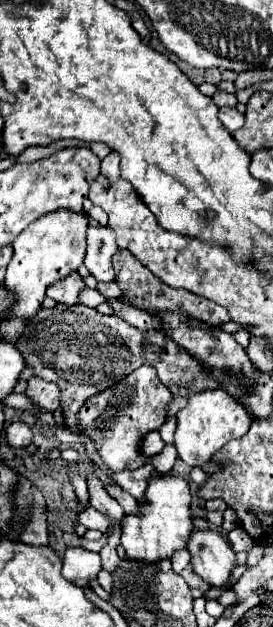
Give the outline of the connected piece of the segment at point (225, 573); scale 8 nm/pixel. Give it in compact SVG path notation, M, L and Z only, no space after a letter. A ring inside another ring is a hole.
M194 529L188 537L186 549L190 553L190 563L194 571L204 581L208 581L212 587L228 583L230 573L236 567L236 559L232 547L218 531Z

